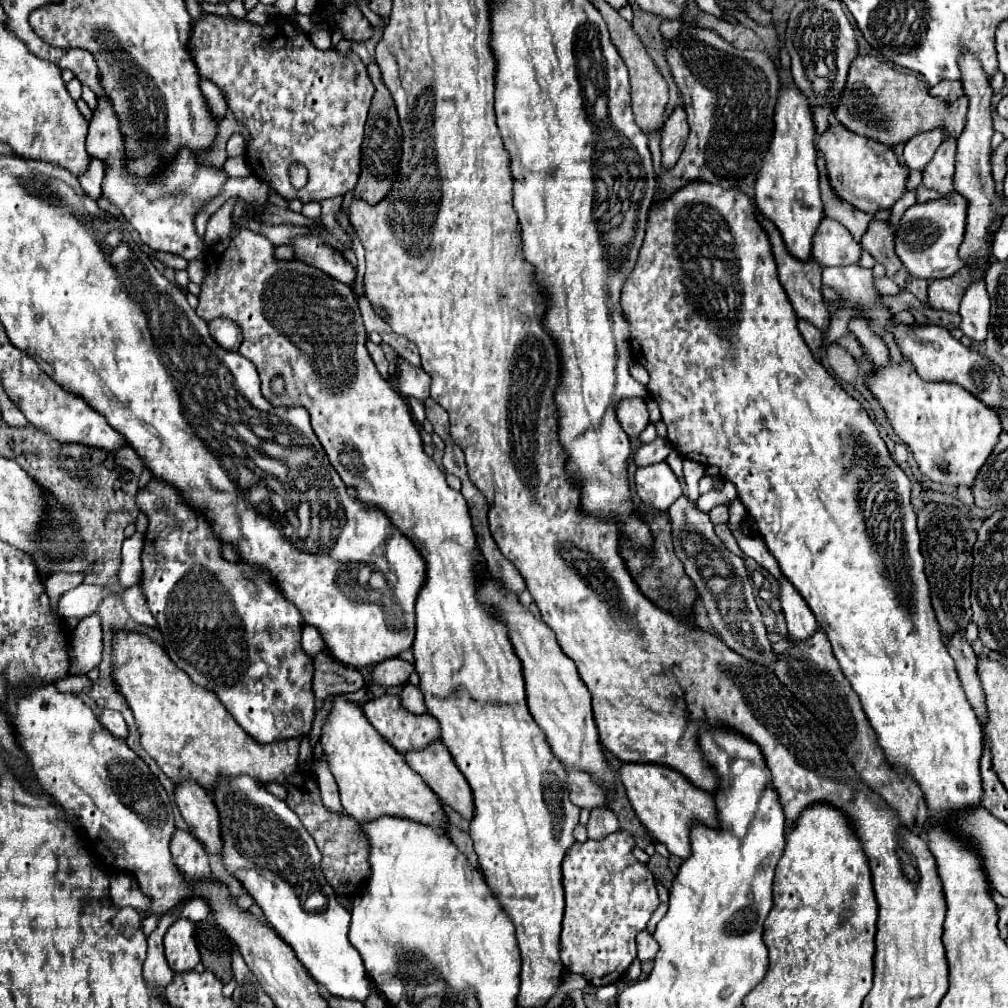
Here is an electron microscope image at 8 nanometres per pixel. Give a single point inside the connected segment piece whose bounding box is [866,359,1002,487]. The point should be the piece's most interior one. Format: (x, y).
(951, 433)

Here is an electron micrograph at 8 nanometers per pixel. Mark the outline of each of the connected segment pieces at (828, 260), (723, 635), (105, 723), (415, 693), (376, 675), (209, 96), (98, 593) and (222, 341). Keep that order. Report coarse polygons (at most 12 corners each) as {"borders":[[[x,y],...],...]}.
{"borders":[[[826,217],[812,239],[824,267],[852,265],[860,245]],[[688,497],[668,509],[672,545],[716,635],[776,661],[744,561]],[[118,711],[102,713],[102,727],[118,739],[126,739],[128,729]],[[404,685],[402,707],[414,715],[424,713],[424,695],[414,685]],[[400,657],[374,665],[370,677],[380,687],[408,683],[412,663]],[[202,81],[212,113],[224,117],[228,105],[220,87],[212,81]],[[82,583],[60,597],[64,617],[92,615],[108,591]],[[212,319],[210,335],[226,351],[238,351],[242,331],[228,319]]]}

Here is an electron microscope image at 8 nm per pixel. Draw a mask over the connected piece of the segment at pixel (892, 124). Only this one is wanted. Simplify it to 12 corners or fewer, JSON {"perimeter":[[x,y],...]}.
{"perimeter":[[872,55],[848,69],[836,119],[894,149],[944,127],[958,139],[966,97]]}

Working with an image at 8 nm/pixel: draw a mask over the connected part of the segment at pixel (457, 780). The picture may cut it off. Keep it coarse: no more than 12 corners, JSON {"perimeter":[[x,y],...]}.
{"perimeter":[[442,741],[406,763],[440,801],[472,819],[472,791]]}

